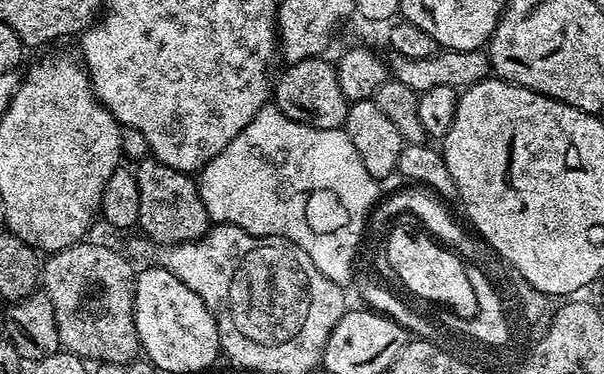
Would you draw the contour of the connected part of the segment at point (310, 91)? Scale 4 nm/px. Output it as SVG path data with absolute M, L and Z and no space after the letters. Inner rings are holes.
M326 57L305 59L299 63L291 63L285 68L282 76L277 76L272 87L273 106L280 108L289 119L297 123L307 123L309 127L325 131L339 130L345 124L350 104L344 97L344 89L340 89L338 68Z

